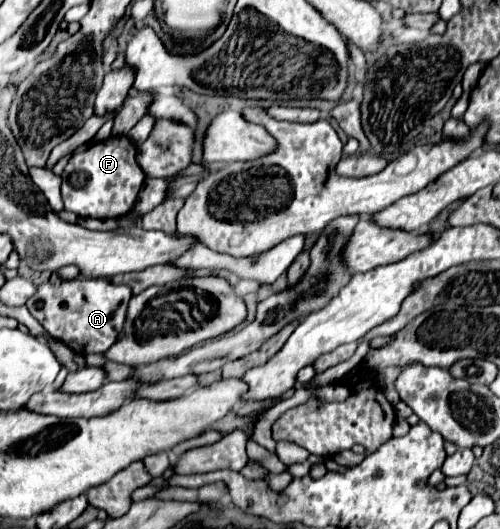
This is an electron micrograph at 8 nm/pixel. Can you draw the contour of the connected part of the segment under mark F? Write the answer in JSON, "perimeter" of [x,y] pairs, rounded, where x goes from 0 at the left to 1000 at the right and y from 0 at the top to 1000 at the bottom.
{"perimeter":[[[218,259],[210,267],[178,274],[154,293],[142,293],[138,308],[130,312],[122,350],[130,395],[166,414],[230,414],[254,406],[290,342],[290,327],[274,312],[270,293],[274,278],[258,259]]]}

